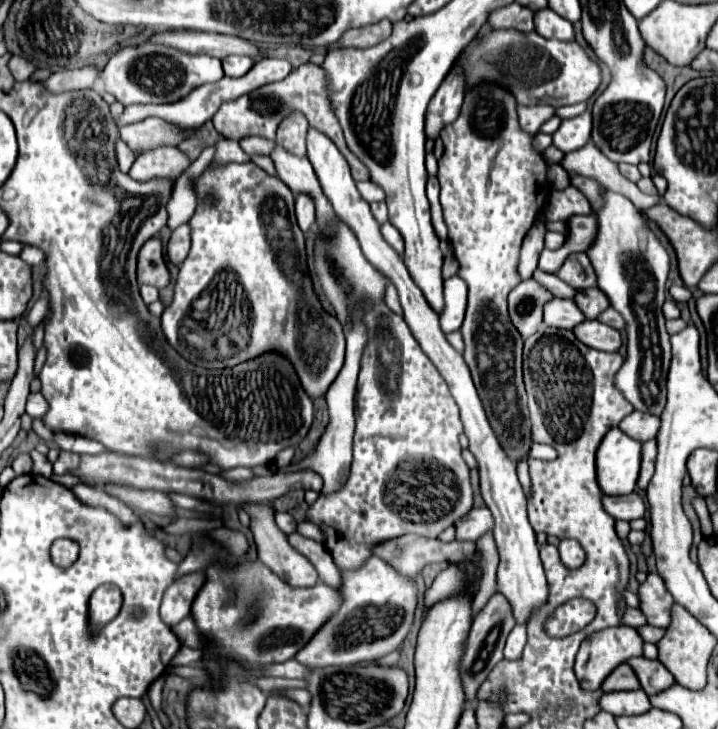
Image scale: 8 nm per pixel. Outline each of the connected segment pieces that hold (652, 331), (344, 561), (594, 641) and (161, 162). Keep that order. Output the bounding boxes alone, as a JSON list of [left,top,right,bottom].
[[586,188,670,414],[306,306,474,570],[576,626,642,690],[128,146,190,180]]

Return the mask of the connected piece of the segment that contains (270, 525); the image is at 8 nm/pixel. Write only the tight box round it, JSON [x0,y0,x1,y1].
[244,504,318,588]

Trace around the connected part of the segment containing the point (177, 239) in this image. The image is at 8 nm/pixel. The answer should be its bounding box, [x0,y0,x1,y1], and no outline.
[168,224,190,264]

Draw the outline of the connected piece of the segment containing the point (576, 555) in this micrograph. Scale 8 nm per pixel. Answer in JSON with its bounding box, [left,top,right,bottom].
[558,538,584,570]

